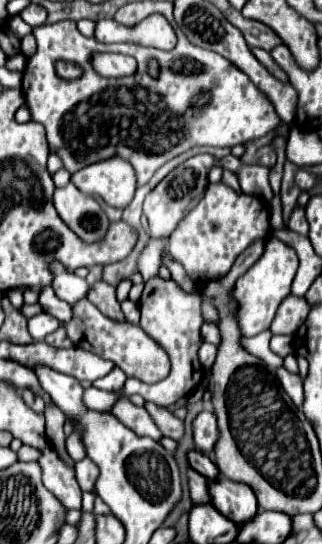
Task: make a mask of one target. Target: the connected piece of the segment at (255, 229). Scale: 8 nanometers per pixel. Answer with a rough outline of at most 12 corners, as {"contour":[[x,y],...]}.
{"contour":[[208,184],[168,252],[188,276],[224,276],[270,234],[256,196]]}

